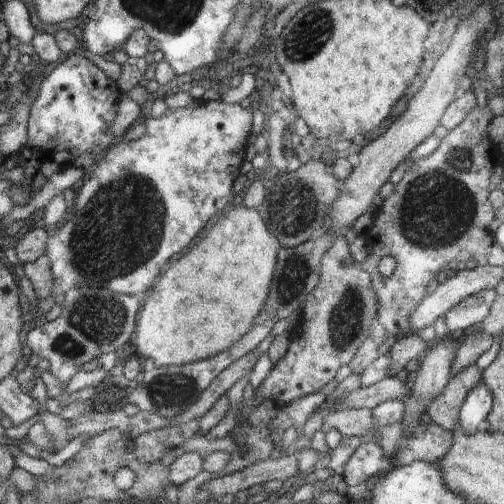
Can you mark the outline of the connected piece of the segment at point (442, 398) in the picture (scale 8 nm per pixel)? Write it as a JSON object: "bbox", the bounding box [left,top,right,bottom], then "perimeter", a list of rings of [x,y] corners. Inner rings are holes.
{"bbox":[425,363,483,431],"perimeter":[[[476,363],[452,375],[444,390],[429,402],[425,418],[447,431],[453,431],[459,424],[459,410],[464,399],[482,378],[483,374]]]}

